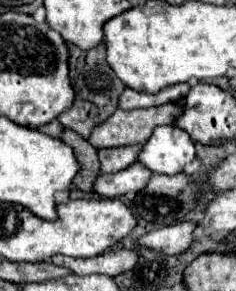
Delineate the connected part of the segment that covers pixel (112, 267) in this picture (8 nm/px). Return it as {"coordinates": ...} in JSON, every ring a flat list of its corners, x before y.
{"coordinates":[[120,249,120,251,106,251,104,255,90,257,90,259,78,259,78,257,66,257,66,255,54,255,52,261,56,265,68,267,76,275,92,275,92,273,104,273,104,275,120,275,124,271,130,271,138,263,140,251,138,249]]}

